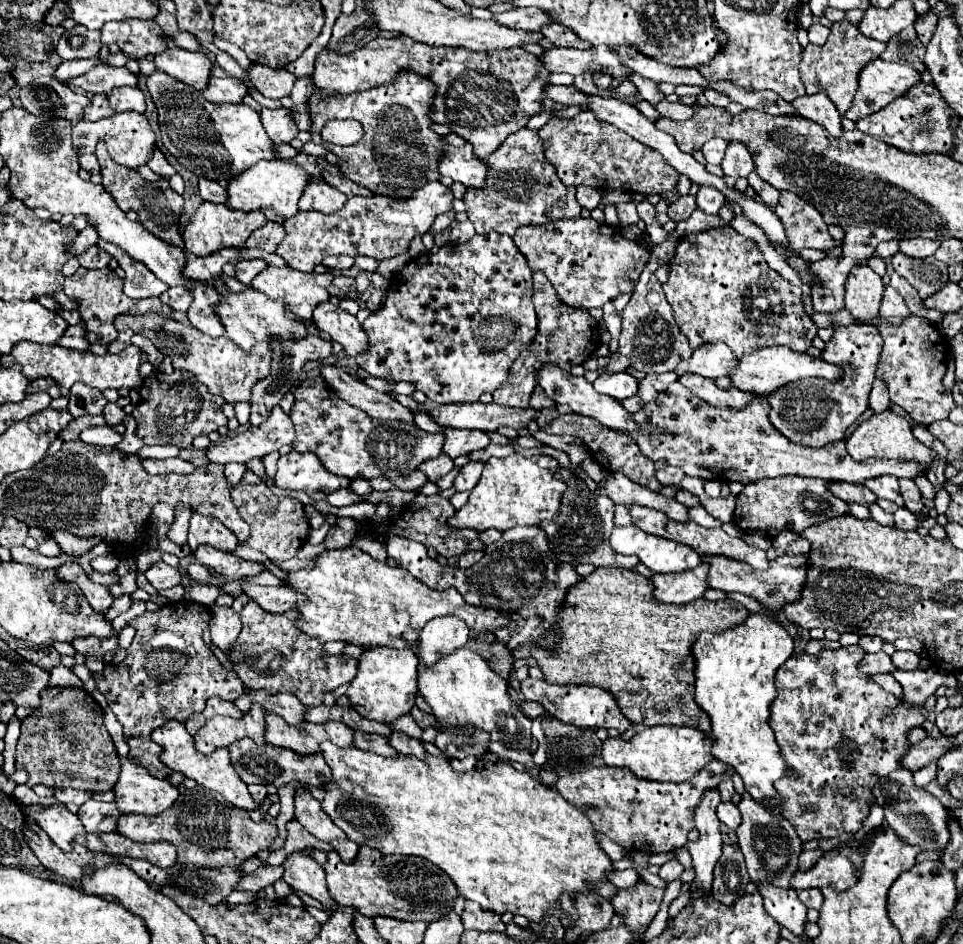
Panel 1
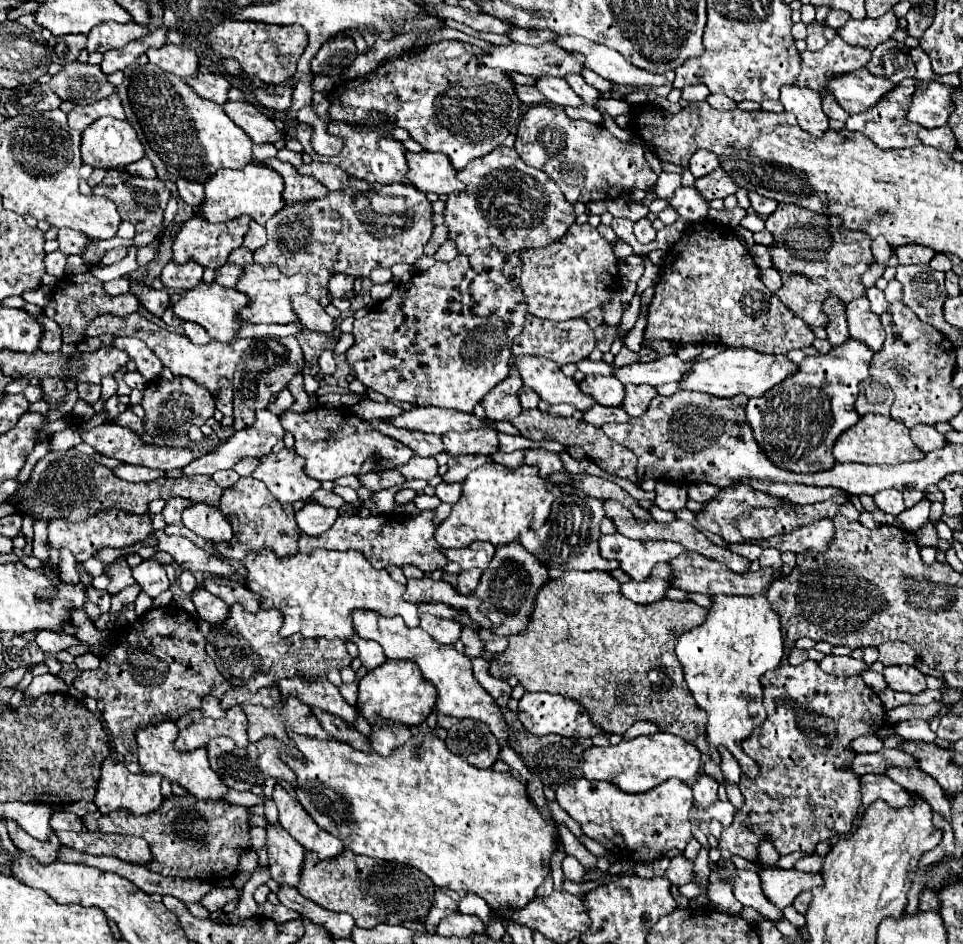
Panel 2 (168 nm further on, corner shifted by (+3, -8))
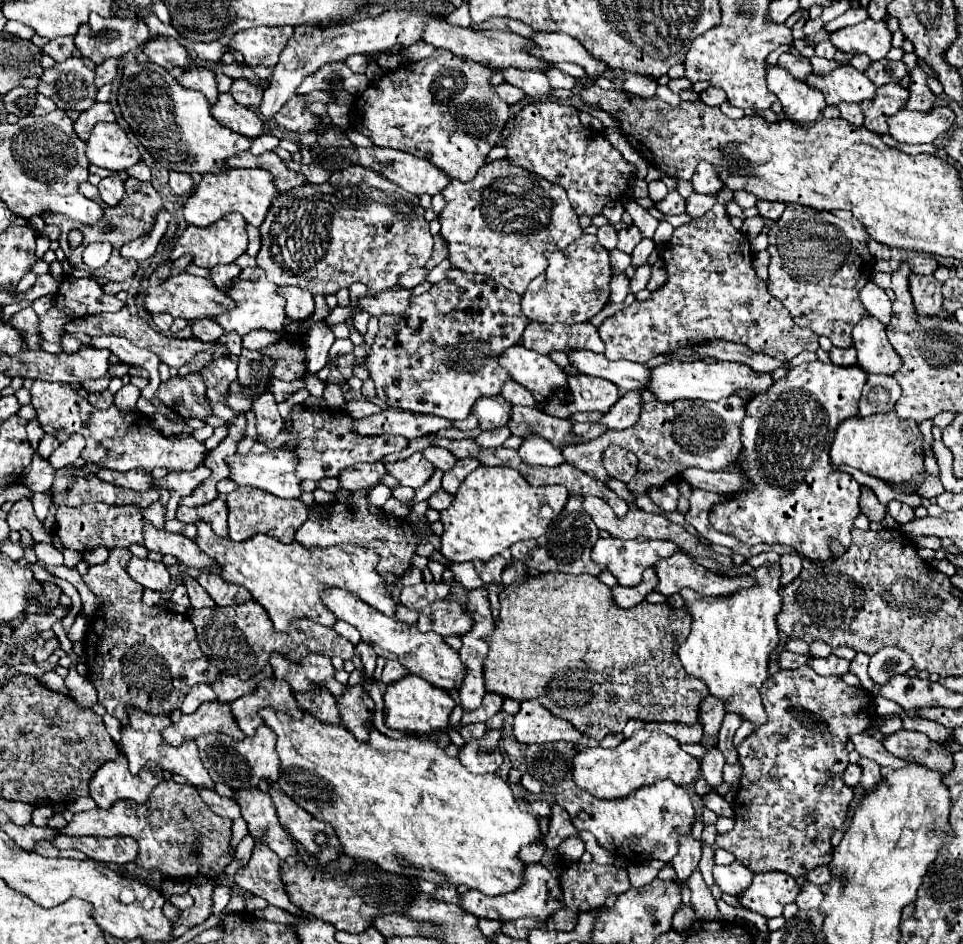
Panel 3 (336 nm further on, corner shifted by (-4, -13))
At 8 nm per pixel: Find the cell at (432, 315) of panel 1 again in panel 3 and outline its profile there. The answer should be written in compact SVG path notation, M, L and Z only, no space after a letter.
M451 269L447 277L435 283L427 293L413 297L411 307L401 315L383 315L379 319L379 333L367 357L369 373L377 387L377 397L387 409L403 409L413 413L437 415L449 421L467 419L477 399L499 395L509 373L499 365L497 355L521 341L527 319L519 307L521 295L511 295L505 287L497 287L487 275L469 275Z

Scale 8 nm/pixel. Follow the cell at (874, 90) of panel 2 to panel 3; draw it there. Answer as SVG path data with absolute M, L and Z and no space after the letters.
M839 65L827 75L809 73L805 83L819 89L827 105L837 105L839 101L861 103L863 99L873 99L877 91L877 87L853 65Z

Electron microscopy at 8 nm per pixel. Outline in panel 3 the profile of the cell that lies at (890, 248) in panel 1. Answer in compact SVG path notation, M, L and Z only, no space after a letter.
M869 239L869 241L867 241L867 247L869 247L869 251L871 251L871 255L873 255L875 259L885 259L885 261L889 261L891 251L889 251L887 245L881 245L881 243L877 243L875 239Z

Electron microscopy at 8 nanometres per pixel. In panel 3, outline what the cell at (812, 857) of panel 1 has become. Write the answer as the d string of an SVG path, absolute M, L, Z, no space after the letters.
M827 865L817 867L815 871L811 871L811 873L807 875L807 881L815 883L815 885L825 885L825 883L829 883L829 867L827 867Z

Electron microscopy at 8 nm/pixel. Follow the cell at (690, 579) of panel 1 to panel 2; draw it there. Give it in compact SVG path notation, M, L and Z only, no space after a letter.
M662 564L654 568L654 574L650 574L648 580L644 582L630 580L628 584L622 584L620 590L628 600L648 606L666 598L666 592L672 588L670 582L672 582L672 568L668 564Z

